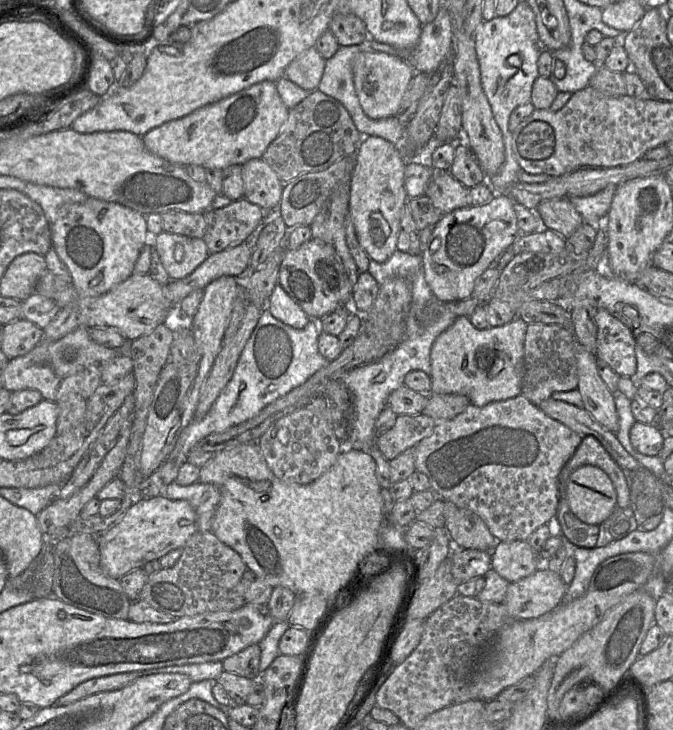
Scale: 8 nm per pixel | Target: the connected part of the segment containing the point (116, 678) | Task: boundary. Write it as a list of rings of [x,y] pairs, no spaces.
[[[135,671],[89,679],[61,696],[54,705],[65,706],[99,692],[119,690],[135,681],[141,675],[141,672]]]

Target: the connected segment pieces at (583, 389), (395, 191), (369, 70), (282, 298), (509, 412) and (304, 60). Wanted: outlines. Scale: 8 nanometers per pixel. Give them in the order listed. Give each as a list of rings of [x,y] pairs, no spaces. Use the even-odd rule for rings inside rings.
[[[575,339],[575,358],[579,391],[583,408],[606,429],[615,433],[619,418],[615,407],[614,393],[603,382],[597,371],[597,357]]]
[[[365,136],[355,155],[355,167],[351,177],[349,212],[356,234],[370,259],[379,263],[387,261],[397,250],[403,206],[408,201],[404,185],[406,160],[391,142],[378,136]]]
[[[361,52],[353,61],[354,86],[364,113],[375,120],[396,117],[416,71],[405,59],[377,52]]]
[[[277,284],[268,301],[270,313],[283,323],[303,329],[310,320],[304,310]]]
[[[520,394],[515,398],[494,401],[484,406],[470,404],[463,412],[455,417],[437,422],[432,434],[419,441],[415,446],[415,468],[417,471],[424,473],[428,477],[431,485],[430,489],[436,493],[438,498],[441,498],[444,501],[450,501],[457,507],[470,510],[478,515],[484,521],[488,530],[497,541],[525,541],[538,527],[547,524],[552,518],[556,517],[558,507],[558,475],[563,466],[575,453],[577,447],[582,441],[582,437],[582,435],[571,430],[561,422],[549,417],[538,407],[538,405],[531,403]]]
[[[316,47],[309,48],[288,65],[284,77],[302,89],[313,92],[318,89],[321,82],[326,61]]]

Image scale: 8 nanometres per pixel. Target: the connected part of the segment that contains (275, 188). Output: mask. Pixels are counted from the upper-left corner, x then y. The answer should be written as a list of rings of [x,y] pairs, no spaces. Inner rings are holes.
[[[255,158],[243,164],[242,178],[245,199],[264,211],[277,209],[284,184],[264,160]]]

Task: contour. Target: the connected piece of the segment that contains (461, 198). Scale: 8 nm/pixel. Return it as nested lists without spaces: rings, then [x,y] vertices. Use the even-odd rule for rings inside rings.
[[[435,171],[426,189],[433,205],[442,215],[470,206],[470,190],[449,171]]]

